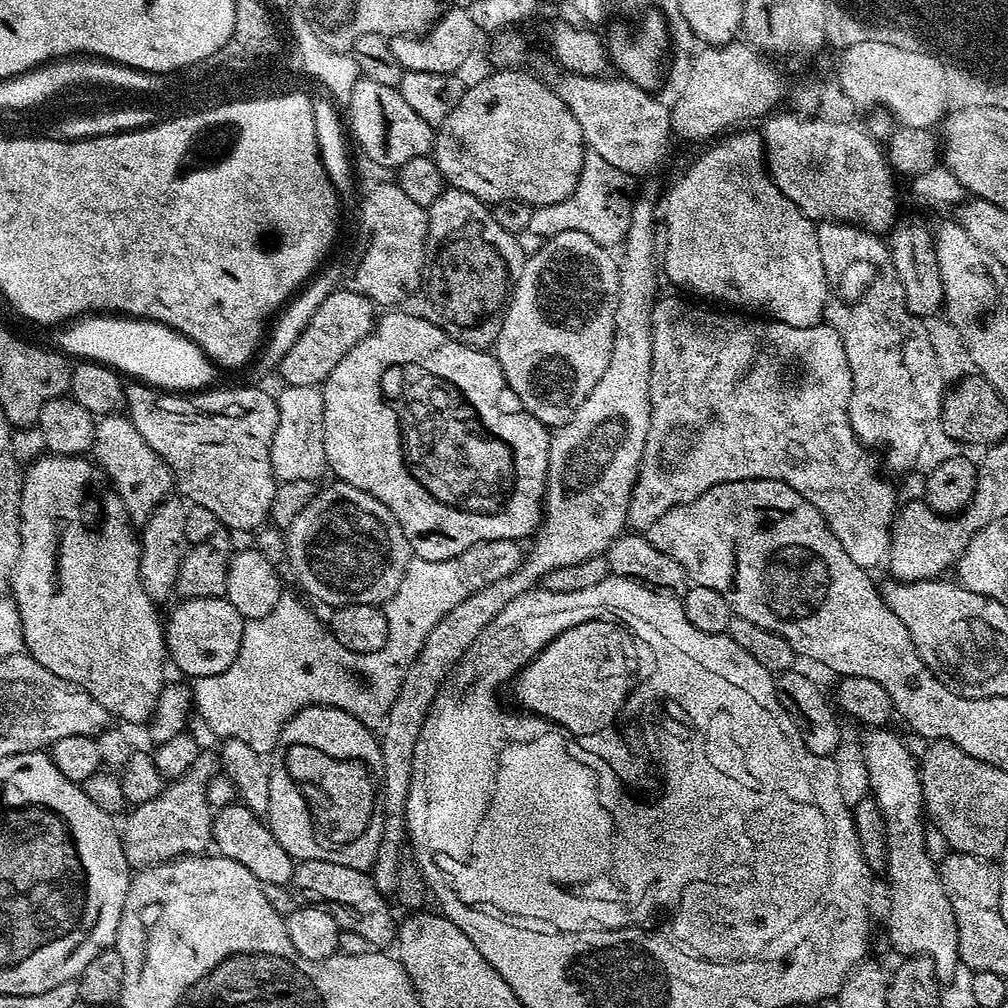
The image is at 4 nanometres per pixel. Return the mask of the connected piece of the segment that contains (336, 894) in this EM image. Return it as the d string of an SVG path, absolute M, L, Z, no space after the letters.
M301 860L293 867L292 884L309 892L313 901L326 906L343 931L362 934L373 949L387 949L387 944L397 939L398 920L392 917L389 897L374 886L371 875L365 869L338 866L325 860Z

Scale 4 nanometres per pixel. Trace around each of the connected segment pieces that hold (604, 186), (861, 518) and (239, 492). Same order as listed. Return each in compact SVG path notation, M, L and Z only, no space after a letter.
M591 150L585 151L583 168L575 190L562 202L541 205L533 211L529 225L517 233L520 249L526 256L532 255L550 238L564 232L585 233L596 244L607 248L621 245L629 226L632 205L628 200L626 180L627 175L607 162L606 158Z
M676 296L657 299L652 307L652 373L650 374L650 430L646 434L646 446L642 454L640 472L636 476L636 484L632 488L632 497L628 507L628 524L636 530L646 530L666 510L679 504L690 502L715 484L725 484L735 480L777 480L786 482L802 498L806 498L824 516L830 530L842 542L842 550L850 554L853 562L860 568L875 570L888 559L888 547L892 545L892 526L898 512L896 492L876 473L876 464L868 457L869 449L861 444L852 427L848 425L846 415L846 365L844 363L844 347L842 338L834 331L831 324L821 322L809 328L799 328L779 323L771 318L752 318L756 320L739 320L739 315L729 314L724 310L711 312L708 308L699 308L696 304L687 304Z
M132 382L124 390L126 415L138 430L138 434L142 434L142 438L146 438L146 446L150 446L150 450L154 450L154 454L158 454L168 463L168 468L173 474L174 484L178 492L180 488L181 493L179 492L179 495L181 497L187 498L192 504L206 506L206 510L213 512L220 519L221 525L225 529L235 530L237 533L239 533L238 531L250 531L249 533L251 533L253 530L259 529L269 519L278 483L276 477L272 474L272 462L270 460L270 446L274 434L278 430L276 396L273 393L263 392L260 388L220 388L217 392L212 391L200 390L195 394L161 394L155 387L146 383Z

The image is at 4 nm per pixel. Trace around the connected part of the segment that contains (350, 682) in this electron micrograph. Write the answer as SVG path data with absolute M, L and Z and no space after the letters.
M413 557L402 585L384 606L389 624L386 645L370 652L346 649L332 637L325 621L323 624L298 597L282 594L266 618L245 623L238 658L222 674L195 681L195 711L214 735L244 740L250 750L261 754L271 753L288 719L311 704L345 708L368 728L377 729L399 696L409 667L430 631L465 600L469 591L457 559Z

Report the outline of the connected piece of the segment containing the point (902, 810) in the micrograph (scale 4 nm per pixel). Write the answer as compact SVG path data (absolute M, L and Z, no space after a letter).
M872 726L862 736L866 770L869 772L871 795L877 802L885 818L888 835L888 870L887 882L892 883L892 905L888 908L888 936L892 939L891 947L902 957L925 956L934 961L936 976L942 982L954 978L955 968L962 964L960 953L960 935L956 925L956 915L952 909L952 900L946 898L946 890L940 881L937 865L925 844L926 809L924 807L924 791L920 785L920 770L917 761L912 761L912 752L884 726Z

